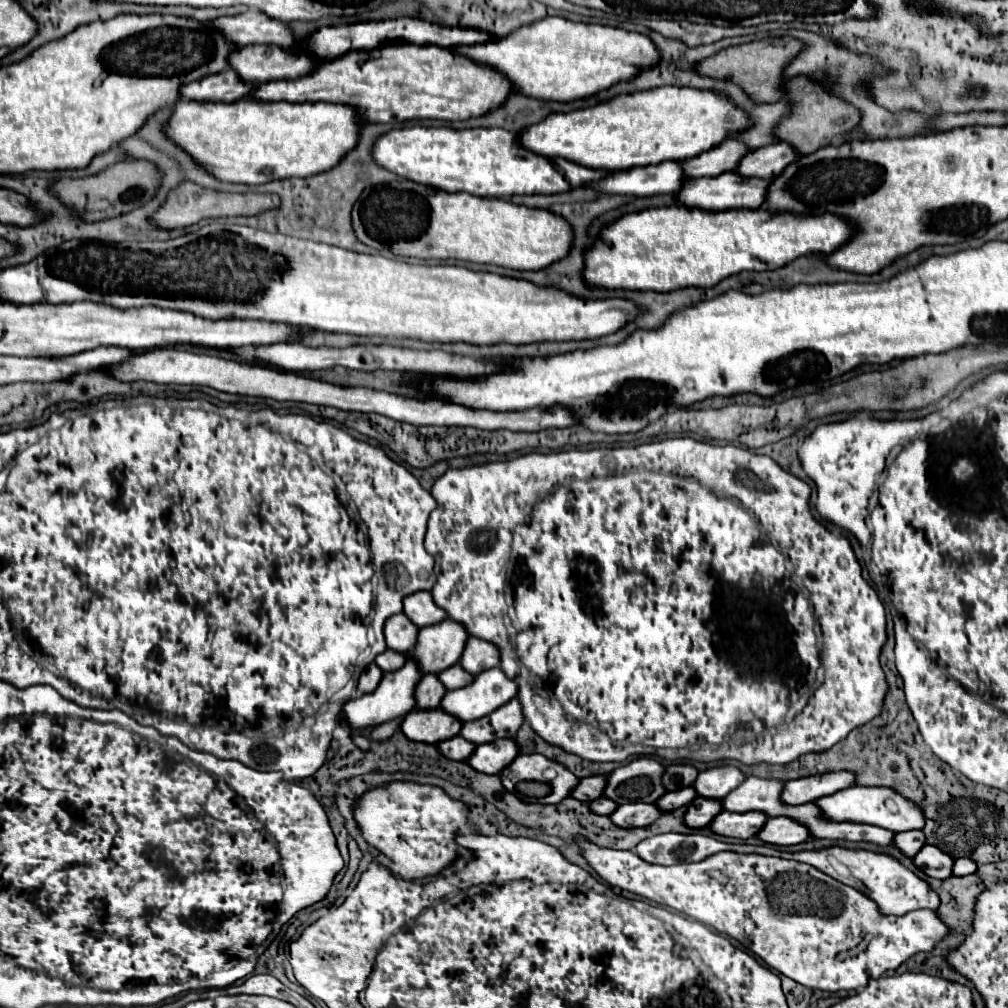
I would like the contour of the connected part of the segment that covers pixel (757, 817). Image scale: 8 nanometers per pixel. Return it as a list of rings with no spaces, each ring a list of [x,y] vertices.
[[[720,811],[714,821],[710,823],[710,829],[718,835],[736,837],[736,839],[748,839],[754,837],[760,827],[764,827],[768,815],[760,815],[760,811],[746,811],[746,813],[734,813],[734,811]]]

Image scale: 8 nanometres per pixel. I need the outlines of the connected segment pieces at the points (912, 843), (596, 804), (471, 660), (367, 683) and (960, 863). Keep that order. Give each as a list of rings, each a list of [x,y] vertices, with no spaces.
[[[922,829],[918,831],[904,831],[894,835],[894,845],[908,857],[914,857],[922,847],[924,847],[924,833]]]
[[[600,797],[600,799],[592,801],[590,807],[592,807],[592,811],[598,813],[598,815],[612,815],[612,811],[616,811],[618,805],[612,803],[612,799],[604,799],[604,797]]]
[[[468,637],[462,659],[460,659],[460,665],[466,671],[470,671],[472,675],[478,675],[478,673],[482,673],[486,669],[498,667],[500,659],[498,659],[496,647],[492,647],[492,643],[476,639],[476,637]]]
[[[370,663],[366,669],[364,669],[364,673],[360,675],[360,681],[358,681],[358,691],[360,693],[374,693],[376,691],[376,687],[378,687],[378,683],[380,683],[380,679],[382,679],[382,671],[380,671],[380,667],[376,667],[376,663]]]
[[[956,859],[952,873],[958,875],[958,877],[962,877],[962,875],[968,875],[968,873],[972,873],[976,869],[978,869],[978,865],[972,863],[972,859]]]

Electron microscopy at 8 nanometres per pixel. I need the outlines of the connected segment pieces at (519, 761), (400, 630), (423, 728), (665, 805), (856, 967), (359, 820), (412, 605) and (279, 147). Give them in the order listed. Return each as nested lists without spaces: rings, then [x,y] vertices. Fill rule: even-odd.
[[[532,753],[532,755],[518,755],[510,767],[506,767],[502,773],[502,783],[506,789],[514,791],[516,781],[522,779],[530,779],[530,781],[544,781],[552,785],[552,793],[548,797],[542,797],[540,803],[560,803],[562,799],[566,799],[570,795],[570,791],[574,791],[576,783],[580,783],[580,779],[562,763],[546,759],[540,753]],[[516,771],[518,777],[510,779],[508,773]]]
[[[396,613],[384,625],[386,645],[394,651],[408,653],[408,651],[412,651],[412,647],[416,647],[418,631],[420,629],[416,625],[412,625],[404,613]]]
[[[432,709],[432,711],[410,711],[400,729],[408,739],[424,741],[424,743],[440,743],[444,739],[452,739],[460,733],[462,721],[446,711]]]
[[[682,787],[680,791],[672,791],[672,793],[666,793],[664,797],[660,797],[656,801],[656,805],[664,811],[674,811],[682,805],[688,805],[692,803],[692,799],[696,797],[696,789],[694,787]]]
[[[572,837],[572,843],[580,849],[588,865],[610,885],[636,893],[658,905],[672,907],[718,933],[730,935],[740,941],[746,949],[758,955],[770,969],[794,979],[796,983],[820,989],[820,991],[854,991],[868,985],[868,981],[878,979],[882,973],[900,967],[906,959],[916,953],[930,953],[938,941],[942,941],[950,927],[936,915],[936,911],[912,911],[904,917],[880,915],[880,909],[868,895],[832,879],[820,869],[782,857],[766,857],[758,853],[734,853],[720,851],[698,863],[678,863],[678,865],[656,865],[642,863],[634,851],[622,851],[612,847],[600,847],[586,837]]]
[[[390,781],[366,791],[354,804],[354,819],[366,843],[392,861],[394,873],[404,881],[438,875],[458,859],[456,833],[470,823],[470,807],[436,785],[416,781]]]
[[[418,591],[404,599],[404,613],[416,623],[418,627],[428,627],[444,621],[446,611],[442,607],[436,607],[430,591]]]
[[[180,99],[162,127],[166,139],[188,153],[208,175],[224,183],[262,185],[288,177],[310,177],[332,169],[346,151],[356,145],[360,123],[348,105],[332,103],[256,103],[240,99],[234,103],[196,103]]]

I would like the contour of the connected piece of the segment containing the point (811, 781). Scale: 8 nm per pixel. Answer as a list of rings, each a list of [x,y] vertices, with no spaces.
[[[828,771],[828,775],[810,775],[808,779],[788,781],[782,791],[782,801],[800,805],[806,801],[816,801],[824,795],[832,795],[856,783],[852,771]]]

